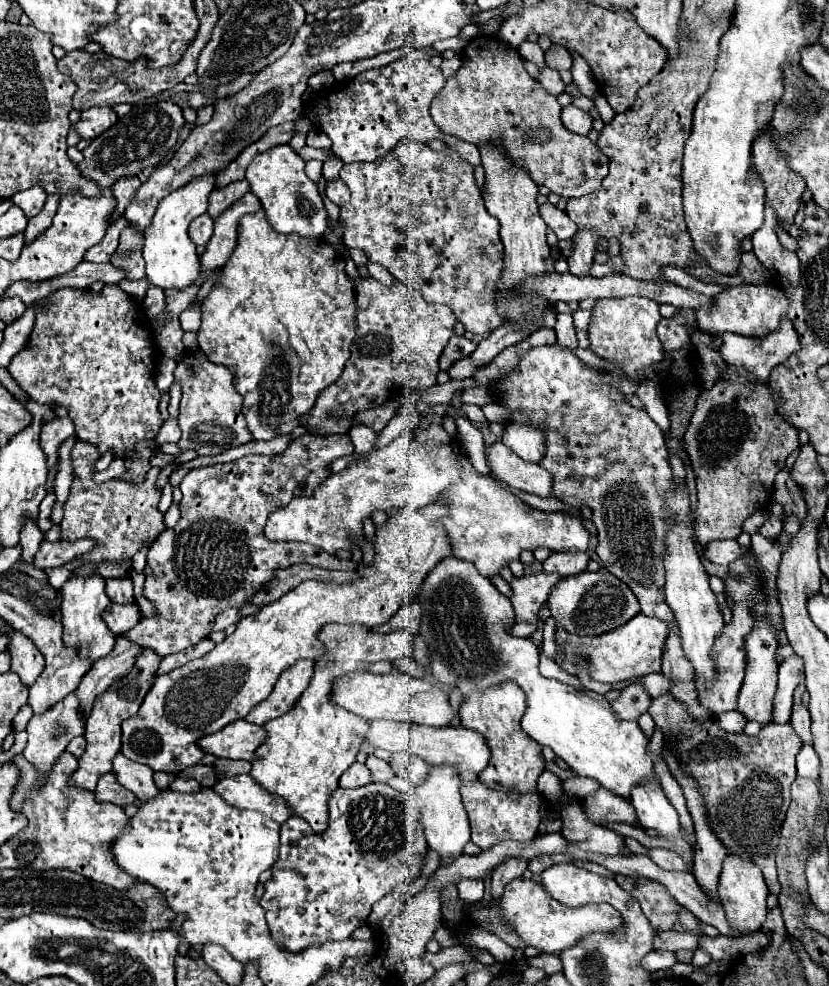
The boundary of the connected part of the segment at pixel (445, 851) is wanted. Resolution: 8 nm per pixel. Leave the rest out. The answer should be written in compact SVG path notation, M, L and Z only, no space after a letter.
M434 767L434 771L430 771L430 779L414 787L414 793L412 793L422 813L422 825L424 825L428 847L438 851L440 863L452 863L456 857L462 855L464 845L470 841L468 815L460 801L458 783L460 783L460 777L458 777L458 771L454 771L454 767Z

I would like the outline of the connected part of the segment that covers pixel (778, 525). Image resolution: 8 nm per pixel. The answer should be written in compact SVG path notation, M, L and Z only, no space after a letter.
M770 517L768 521L764 521L764 525L760 527L760 535L768 537L768 539L776 539L776 535L782 531L782 521L778 517Z

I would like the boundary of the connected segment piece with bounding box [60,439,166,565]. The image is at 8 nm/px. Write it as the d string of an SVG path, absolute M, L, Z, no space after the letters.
M80 439L74 443L70 451L72 487L64 503L60 539L70 543L78 539L92 539L94 541L92 551L76 557L76 559L82 559L84 563L92 563L92 565L100 565L104 561L120 563L120 561L132 559L144 547L144 543L154 543L158 535L166 529L164 513L158 509L160 497L162 497L162 493L156 487L160 469L150 469L140 485L122 477L96 485L94 475L96 475L98 459L100 459L100 451L96 445L82 443Z

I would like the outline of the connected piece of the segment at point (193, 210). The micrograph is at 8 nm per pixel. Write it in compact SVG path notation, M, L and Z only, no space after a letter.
M208 173L160 201L152 217L152 223L144 233L146 277L152 285L166 291L166 289L186 289L198 281L202 273L202 265L200 265L200 255L196 253L196 245L188 237L188 225L194 217L206 213L208 195L212 189L214 189L214 173Z

